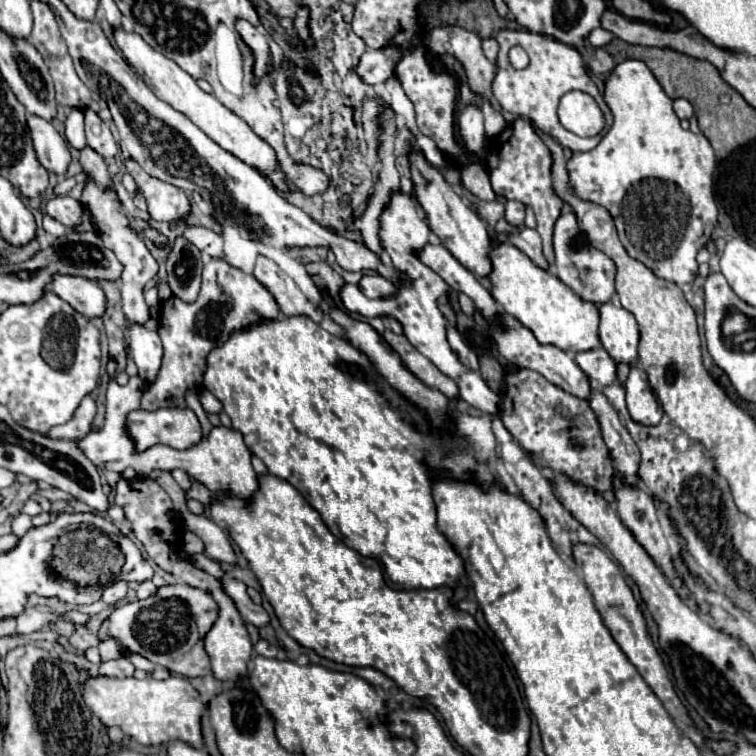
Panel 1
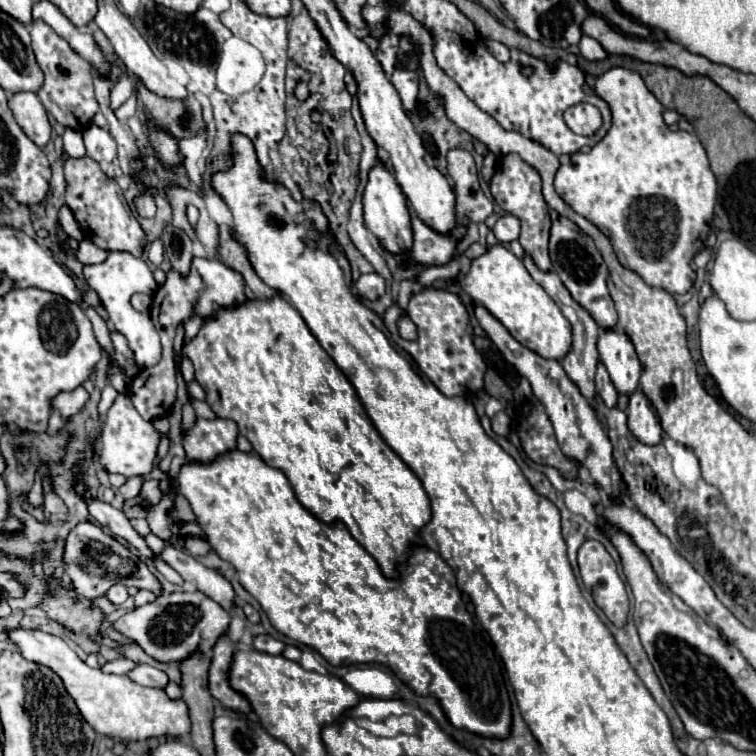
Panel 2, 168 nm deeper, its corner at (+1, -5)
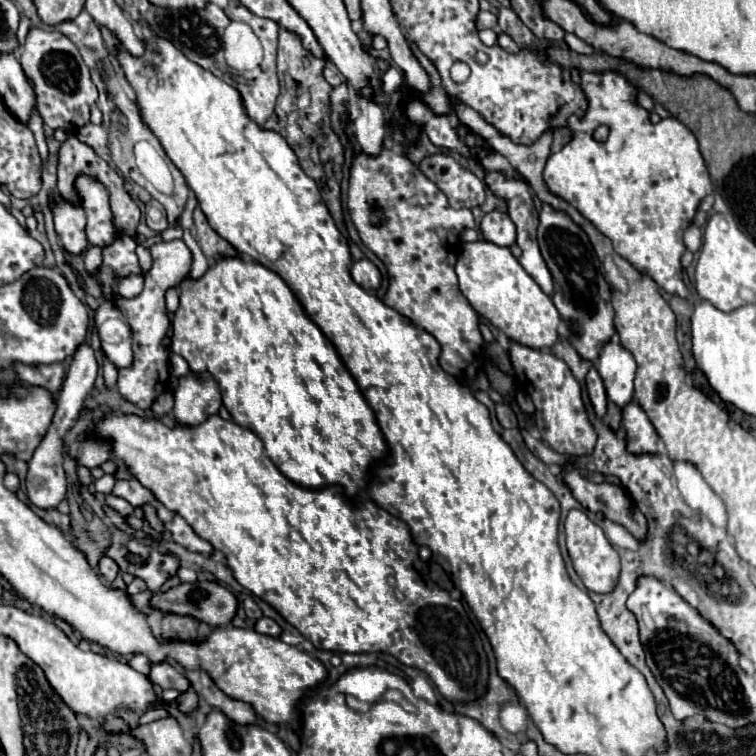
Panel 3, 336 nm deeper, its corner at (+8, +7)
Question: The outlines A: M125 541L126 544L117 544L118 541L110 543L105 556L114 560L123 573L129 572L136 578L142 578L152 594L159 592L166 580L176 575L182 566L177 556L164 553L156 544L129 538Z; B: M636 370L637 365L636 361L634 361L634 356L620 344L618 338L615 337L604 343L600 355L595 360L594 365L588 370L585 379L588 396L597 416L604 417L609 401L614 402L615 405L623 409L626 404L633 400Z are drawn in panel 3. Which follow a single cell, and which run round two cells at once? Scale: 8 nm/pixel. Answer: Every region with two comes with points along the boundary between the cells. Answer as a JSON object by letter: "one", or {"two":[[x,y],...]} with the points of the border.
{"A":"one","B":{"two":[[594,364],[603,382],[609,400]]}}

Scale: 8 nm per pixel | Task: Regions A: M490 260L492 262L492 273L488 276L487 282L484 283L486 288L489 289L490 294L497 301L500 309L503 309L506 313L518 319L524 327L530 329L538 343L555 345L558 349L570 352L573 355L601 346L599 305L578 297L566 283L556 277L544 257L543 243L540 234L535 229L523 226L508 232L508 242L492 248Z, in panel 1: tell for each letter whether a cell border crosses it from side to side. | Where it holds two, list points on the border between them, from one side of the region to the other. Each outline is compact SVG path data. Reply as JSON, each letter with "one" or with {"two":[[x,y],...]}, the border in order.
{"A":{"two":[[508,242],[511,242],[525,252],[540,266],[550,269]]}}

